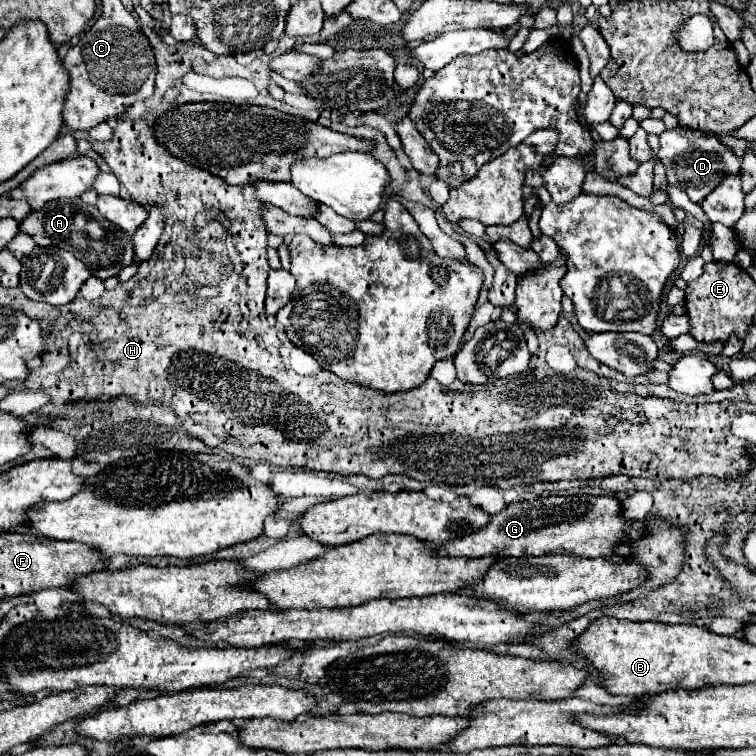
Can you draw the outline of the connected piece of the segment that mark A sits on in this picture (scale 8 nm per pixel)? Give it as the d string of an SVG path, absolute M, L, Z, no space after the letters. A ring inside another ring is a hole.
M62 198L44 204L42 210L30 212L28 218L20 222L20 230L30 234L38 246L58 246L76 254L76 258L80 258L100 280L116 276L124 266L134 262L130 236L112 226L112 222L104 220L96 206L84 204L80 198Z

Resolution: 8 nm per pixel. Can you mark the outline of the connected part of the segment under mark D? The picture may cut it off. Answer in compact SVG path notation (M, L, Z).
M686 126L664 130L660 134L658 158L666 168L668 184L684 190L692 202L702 202L724 178L738 174L740 170L740 158L734 154L734 150L726 148L720 140L716 140L716 136L688 130Z

